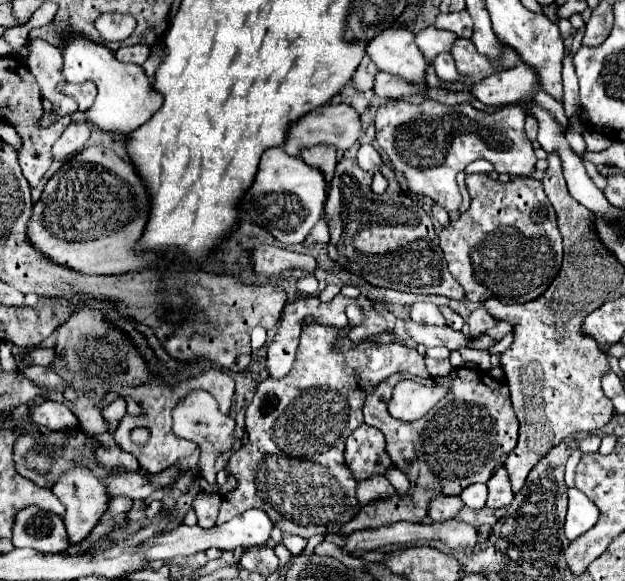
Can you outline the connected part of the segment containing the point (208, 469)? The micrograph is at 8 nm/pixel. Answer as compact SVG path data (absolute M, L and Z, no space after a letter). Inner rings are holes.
M193 390L189 392L173 410L173 432L181 434L181 438L189 438L199 444L201 458L198 461L198 473L209 484L216 483L216 460L221 452L227 452L233 446L233 428L235 420L231 416L223 416L217 408L217 402L205 392L205 390ZM207 428L207 430L205 430Z

